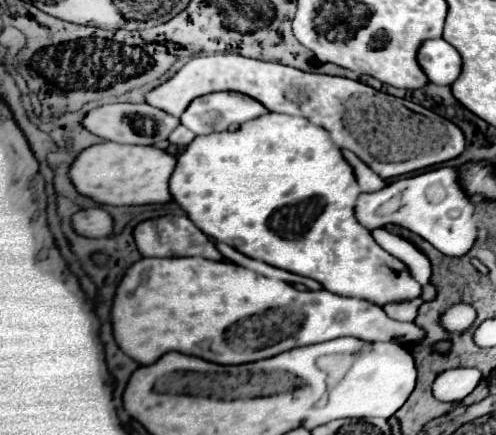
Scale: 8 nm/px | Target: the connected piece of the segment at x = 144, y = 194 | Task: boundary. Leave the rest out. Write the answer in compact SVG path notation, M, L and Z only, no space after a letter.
M100 143L80 151L68 171L76 191L102 205L146 205L170 201L168 177L176 165L176 157L154 147Z

